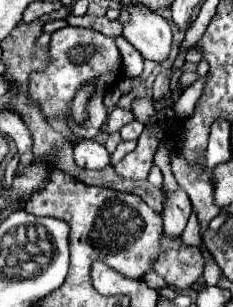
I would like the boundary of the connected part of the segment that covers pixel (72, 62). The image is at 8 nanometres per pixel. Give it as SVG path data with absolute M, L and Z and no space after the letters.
M64 27L64 29L58 29L52 33L52 39L50 39L50 53L52 53L52 63L46 71L42 73L34 73L30 77L30 99L36 101L44 115L46 117L56 117L56 115L66 115L68 119L68 125L70 125L70 103L72 103L72 97L74 93L88 81L92 79L98 79L98 93L90 99L88 103L88 119L84 123L84 127L72 127L72 131L82 137L82 139L92 139L104 119L108 117L108 111L106 107L102 105L102 97L104 97L104 91L110 87L110 85L116 85L118 79L122 79L122 57L120 57L120 51L118 47L114 45L114 39L112 37L106 37L94 29L82 29L82 27Z

